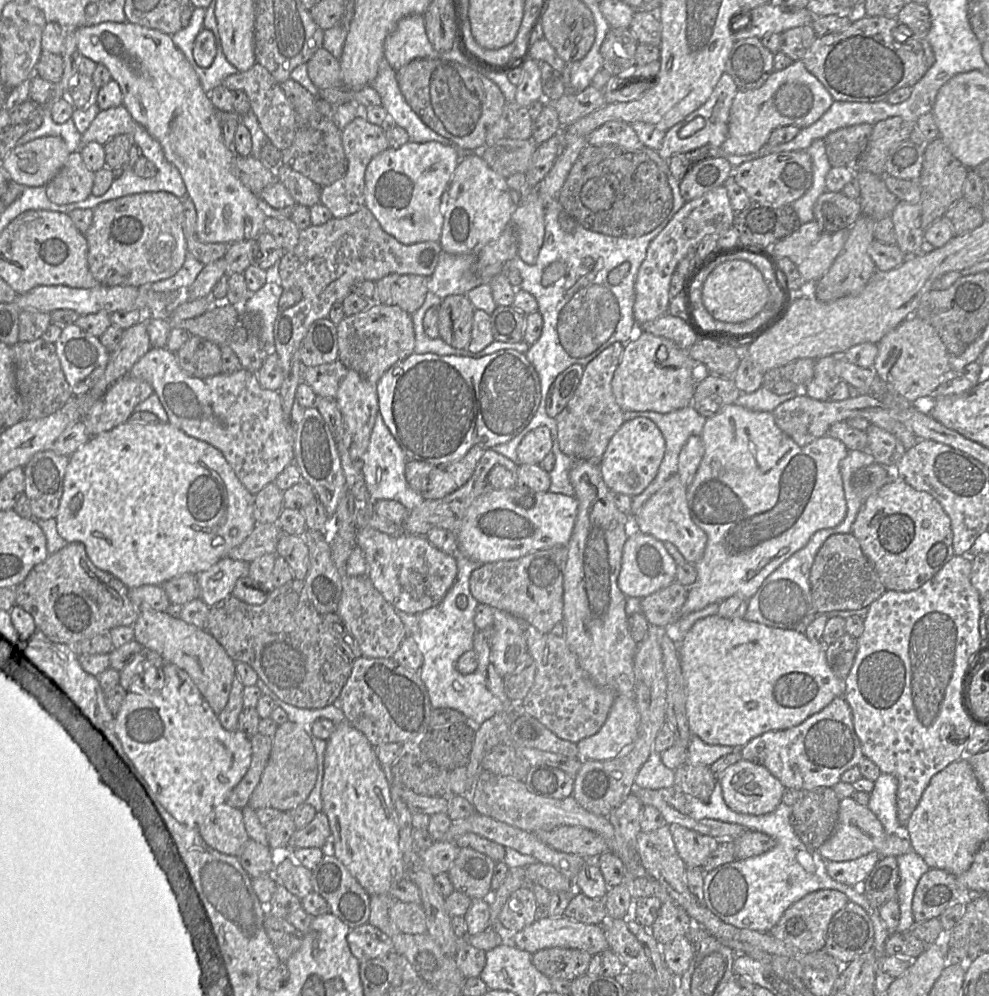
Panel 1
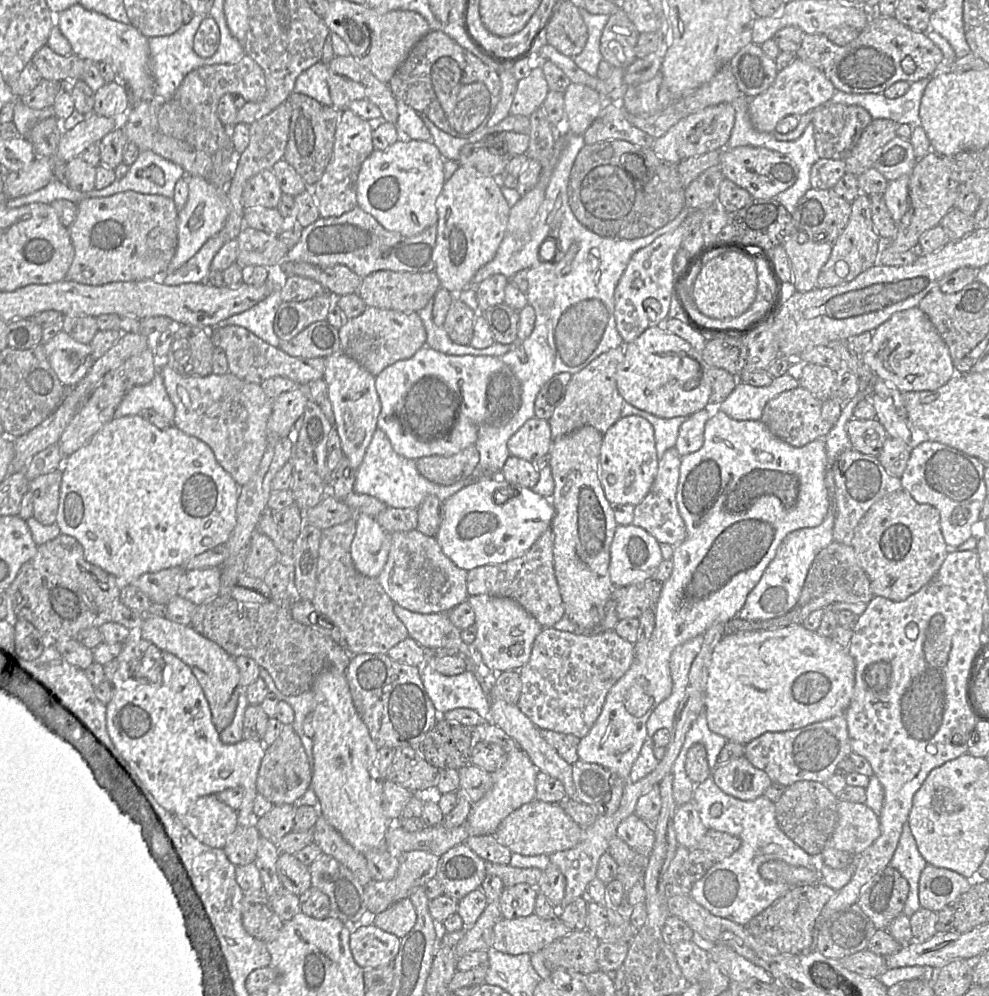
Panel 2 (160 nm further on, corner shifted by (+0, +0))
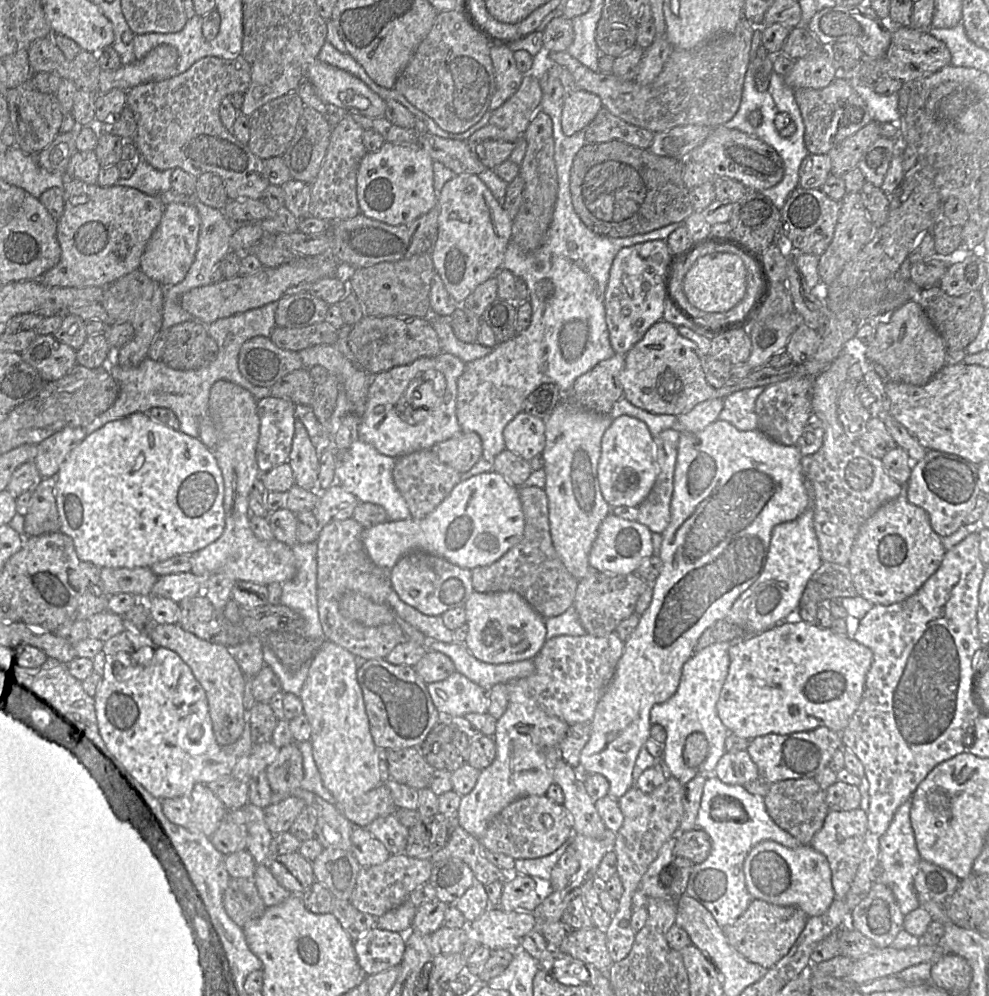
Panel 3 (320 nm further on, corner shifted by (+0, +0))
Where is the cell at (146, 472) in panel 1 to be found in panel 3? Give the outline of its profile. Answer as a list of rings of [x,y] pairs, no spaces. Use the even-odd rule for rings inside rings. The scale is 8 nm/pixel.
[[[136,412],[122,419],[111,421],[95,430],[67,455],[55,476],[55,498],[58,510],[59,531],[69,536],[81,561],[91,562],[98,568],[151,567],[172,556],[191,555],[217,540],[223,533],[225,514],[223,507],[224,481],[218,463],[210,449],[199,438],[193,438],[152,419],[148,413]]]

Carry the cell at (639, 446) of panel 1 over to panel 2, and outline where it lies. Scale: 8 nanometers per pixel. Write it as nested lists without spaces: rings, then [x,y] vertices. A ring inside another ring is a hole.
[[[638,415],[621,417],[603,436],[599,478],[610,504],[639,504],[649,492],[658,471],[654,428]]]

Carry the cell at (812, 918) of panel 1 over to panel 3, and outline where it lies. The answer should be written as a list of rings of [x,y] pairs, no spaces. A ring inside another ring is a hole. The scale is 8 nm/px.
[[[754,899],[734,922],[724,928],[729,944],[747,960],[769,969],[782,959],[794,945],[808,920],[797,906],[781,906]]]

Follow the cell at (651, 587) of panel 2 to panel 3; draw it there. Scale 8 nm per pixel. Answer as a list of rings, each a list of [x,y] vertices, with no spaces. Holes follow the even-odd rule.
[[[590,569],[587,575],[578,581],[572,605],[587,634],[605,636],[615,632],[620,622],[635,613],[636,603],[645,584],[652,583],[645,582],[636,573],[610,574]]]

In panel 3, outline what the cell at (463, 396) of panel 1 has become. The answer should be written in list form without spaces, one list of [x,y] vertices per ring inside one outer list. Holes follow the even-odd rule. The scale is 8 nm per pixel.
[[[447,352],[422,357],[372,377],[365,411],[358,427],[359,439],[390,457],[431,449],[462,431],[457,415],[457,383],[466,363]]]

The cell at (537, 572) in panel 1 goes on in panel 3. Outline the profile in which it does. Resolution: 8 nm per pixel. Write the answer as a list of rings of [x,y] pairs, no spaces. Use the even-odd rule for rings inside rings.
[[[521,485],[518,494],[525,518],[523,537],[497,561],[471,570],[473,589],[481,593],[517,592],[545,619],[555,617],[573,605],[579,580],[569,573],[554,549],[545,490]]]

